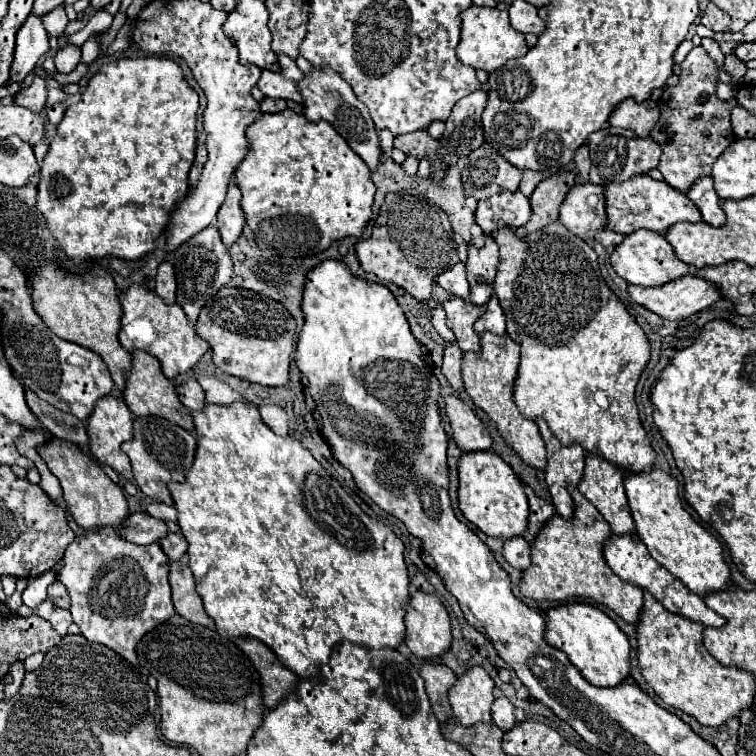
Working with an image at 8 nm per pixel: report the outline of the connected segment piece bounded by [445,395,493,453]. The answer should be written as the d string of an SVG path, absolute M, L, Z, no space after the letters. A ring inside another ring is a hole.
M451 395L445 399L445 411L453 429L453 439L457 447L465 453L471 451L489 451L493 441L481 419L475 415L471 407L467 407L459 397Z

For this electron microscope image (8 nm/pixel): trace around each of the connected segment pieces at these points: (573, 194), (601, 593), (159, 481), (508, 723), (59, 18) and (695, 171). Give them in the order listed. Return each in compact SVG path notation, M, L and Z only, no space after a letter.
M593 183L575 185L559 209L559 223L573 235L591 243L595 233L607 227L603 187Z
M569 485L569 493L575 501L575 517L573 521L565 521L563 517L555 515L545 523L533 543L533 563L529 569L523 571L523 579L519 585L521 593L535 601L555 603L571 597L581 597L585 601L605 605L627 623L637 625L643 607L643 589L637 585L629 585L609 569L603 557L605 543L613 535L609 523L589 501L585 501L577 487Z
M137 417L135 419L135 439L121 445L121 449L127 453L133 465L137 487L151 497L153 501L173 505L173 497L169 491L171 481L185 481L187 471L191 469L197 453L197 439L185 431L183 427L177 427L169 423L167 419L157 417Z
M505 697L495 699L495 703L493 703L493 723L503 731L513 729L517 725L513 711L515 711L515 707L509 699L505 699Z
M59 5L55 7L53 11L49 11L45 17L43 17L43 25L47 29L49 35L55 35L55 37L61 37L65 27L67 27L69 19L67 19L67 13L65 13L65 7Z
M697 45L681 63L679 83L675 87L665 87L663 97L659 99L661 119L653 127L651 139L663 149L659 163L663 179L681 193L687 193L699 177L711 175L717 157L721 157L721 153L737 139L731 129L731 107L717 97L719 71L717 61Z

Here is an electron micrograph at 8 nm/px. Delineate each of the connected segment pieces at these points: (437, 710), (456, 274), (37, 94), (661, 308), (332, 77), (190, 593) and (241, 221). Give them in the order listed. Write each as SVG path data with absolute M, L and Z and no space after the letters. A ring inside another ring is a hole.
M431 661L423 663L419 673L425 679L425 687L427 687L427 695L429 695L429 701L431 701L431 709L433 709L435 717L439 719L439 723L445 725L449 719L453 719L447 691L455 685L457 677L449 667L445 667L441 663L431 663Z
M457 263L453 265L453 269L447 269L447 273L441 273L441 277L437 277L437 283L449 291L453 297L461 297L461 299L469 299L469 283L465 277L465 265Z
M35 77L31 87L15 95L15 103L25 105L29 109L41 109L41 105L45 105L45 99L47 99L47 85L41 77Z
M691 273L673 279L661 287L629 285L627 291L635 303L669 321L689 317L701 309L707 309L713 301L721 299L721 293L713 283Z
M313 69L313 73L305 75L299 83L299 89L305 97L305 117L309 121L327 121L335 127L335 131L349 143L349 147L367 163L371 171L375 171L381 165L381 145L379 145L379 133L375 129L375 123L367 111L367 107L355 97L349 83L341 79L339 73L333 69Z
M183 561L171 563L169 583L171 583L171 591L173 591L175 611L195 625L215 629L215 621L205 613L203 599L195 591L195 577L187 563L183 563Z
M231 181L225 203L221 205L219 213L217 213L217 231L221 235L221 241L231 247L243 233L245 227L245 213L241 211L241 191L237 189L237 185Z

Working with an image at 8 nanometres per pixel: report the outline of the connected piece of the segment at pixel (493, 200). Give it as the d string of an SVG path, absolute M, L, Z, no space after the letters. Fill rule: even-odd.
M521 191L519 193L497 193L485 201L479 201L475 217L477 217L479 227L487 235L503 227L517 229L525 225L531 217L529 199Z

